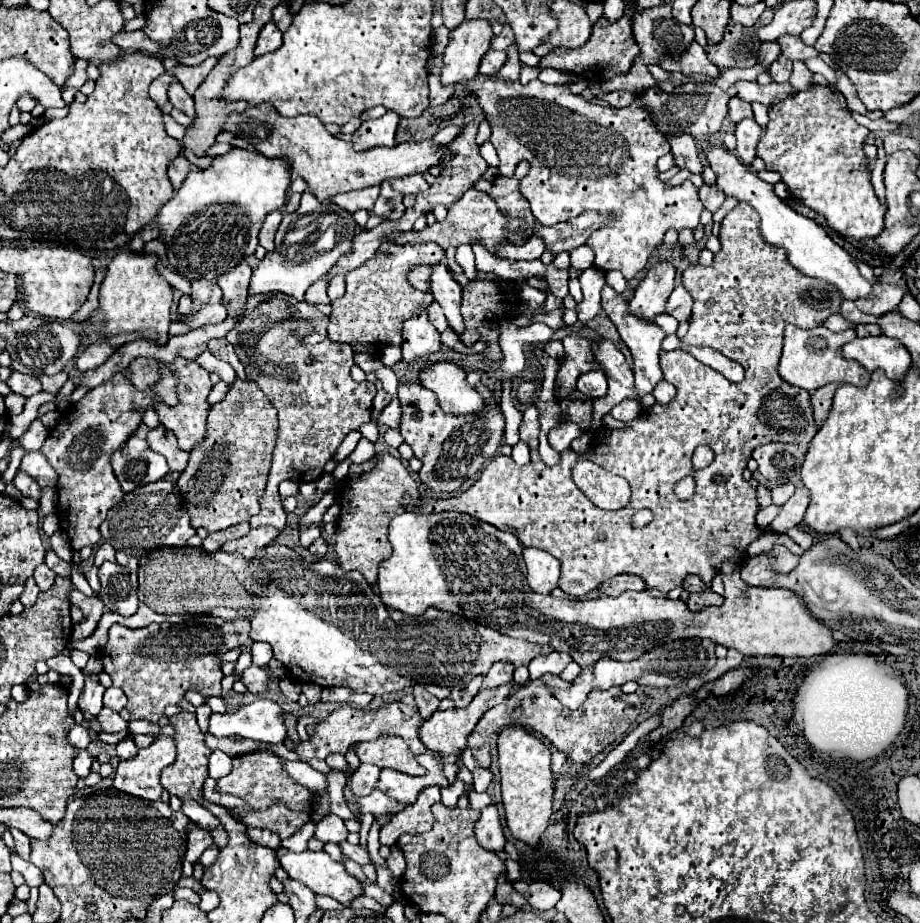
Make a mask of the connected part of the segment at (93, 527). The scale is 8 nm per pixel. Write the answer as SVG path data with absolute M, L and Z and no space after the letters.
M162 369L162 381L156 383L148 393L136 391L128 377L116 373L110 381L94 387L78 403L70 405L70 415L62 415L60 423L50 431L48 439L40 447L48 463L60 475L58 481L58 509L60 529L68 535L72 551L78 553L84 545L96 545L100 541L100 523L106 519L108 509L122 501L124 493L110 467L110 455L122 447L124 439L142 421L142 411L152 407L156 401L168 405L176 403L176 375Z

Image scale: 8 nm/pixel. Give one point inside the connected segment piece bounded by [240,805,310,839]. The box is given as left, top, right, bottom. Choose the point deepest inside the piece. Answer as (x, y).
(278, 819)

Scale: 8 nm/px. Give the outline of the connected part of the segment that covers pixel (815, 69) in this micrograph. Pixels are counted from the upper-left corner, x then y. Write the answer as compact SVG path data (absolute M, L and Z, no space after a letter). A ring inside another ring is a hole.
M816 57L816 59L806 59L804 63L806 63L806 67L808 67L812 73L820 73L820 75L824 75L832 85L836 83L836 75L834 75L834 71L832 71L820 57Z

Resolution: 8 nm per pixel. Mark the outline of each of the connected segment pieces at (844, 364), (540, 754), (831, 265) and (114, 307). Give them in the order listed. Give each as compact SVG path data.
M788 325L784 333L784 349L782 357L778 363L778 375L794 385L794 387L804 387L806 391L816 391L828 383L850 383L850 385L868 385L870 373L860 367L856 361L848 361L842 357L842 345L848 341L856 339L856 331L848 329L842 333L832 333L826 327L816 327L810 331L798 329L796 325Z
M504 727L498 735L498 765L502 775L502 801L506 823L514 837L536 847L548 827L554 799L554 775L550 771L550 749L522 727Z
M710 147L706 151L706 159L708 159L712 171L716 173L718 187L722 187L722 191L726 195L732 195L738 201L744 201L744 203L752 205L760 213L762 237L770 245L784 247L788 251L788 261L796 269L800 269L808 277L816 277L816 279L822 279L822 281L828 281L832 285L836 285L840 289L840 293L844 295L844 299L856 301L860 297L870 295L872 285L860 275L860 271L854 265L854 261L850 259L850 255L818 223L814 223L812 219L796 213L788 203L784 203L774 193L774 185L758 179L756 171L746 167L732 151L726 151L724 147Z
M118 253L110 265L100 287L100 311L106 315L106 333L102 339L114 337L124 331L138 331L152 327L158 331L156 343L168 341L170 307L172 307L172 285L156 271L160 263L156 253Z

